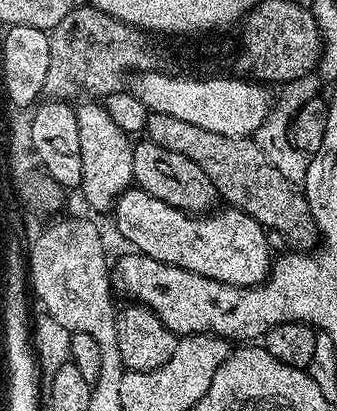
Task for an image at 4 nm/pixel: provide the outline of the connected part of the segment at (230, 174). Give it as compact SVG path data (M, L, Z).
M151 114L148 117L145 134L150 141L161 144L161 148L169 148L169 152L181 152L181 156L189 159L192 167L198 173L200 170L215 185L216 192L227 201L224 203L228 207L253 216L253 220L257 220L268 231L276 230L281 237L296 242L300 251L310 251L316 245L319 229L315 226L307 199L297 189L296 183L285 180L285 176L281 176L281 172L277 172L277 168L273 168L273 164L265 160L265 152L261 152L261 148L251 138L230 138L217 132L205 132L205 128L197 128L193 124L185 124L185 120L160 114Z

